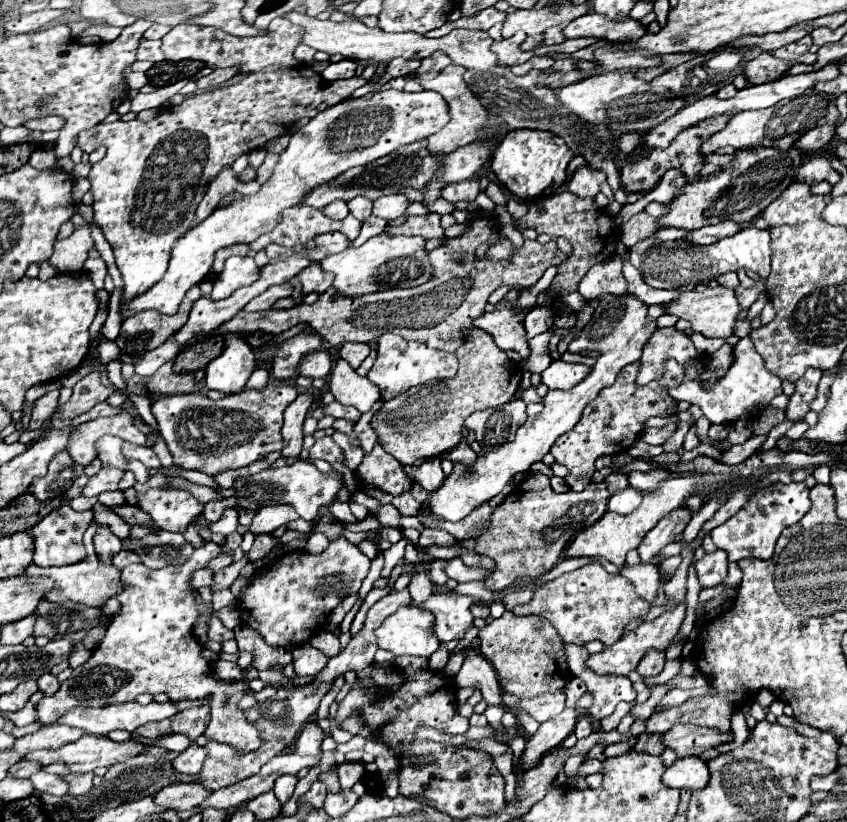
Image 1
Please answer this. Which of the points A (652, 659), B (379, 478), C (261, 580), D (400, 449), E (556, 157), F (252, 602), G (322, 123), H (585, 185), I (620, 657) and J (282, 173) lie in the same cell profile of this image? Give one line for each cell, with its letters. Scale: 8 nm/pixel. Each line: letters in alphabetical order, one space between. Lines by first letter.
A
B
C F
D
E
G J
H
I

